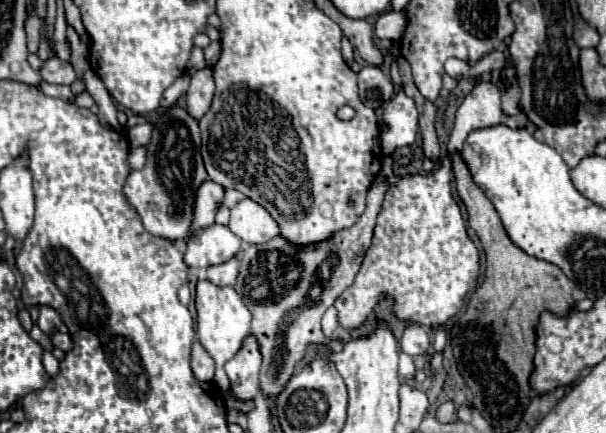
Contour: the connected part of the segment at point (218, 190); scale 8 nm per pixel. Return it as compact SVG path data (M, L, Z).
M206 179L198 187L196 199L194 199L192 227L190 227L192 233L214 223L214 215L216 215L216 209L220 207L220 203L222 203L222 197L224 197L224 189L218 183L212 183L210 179Z

